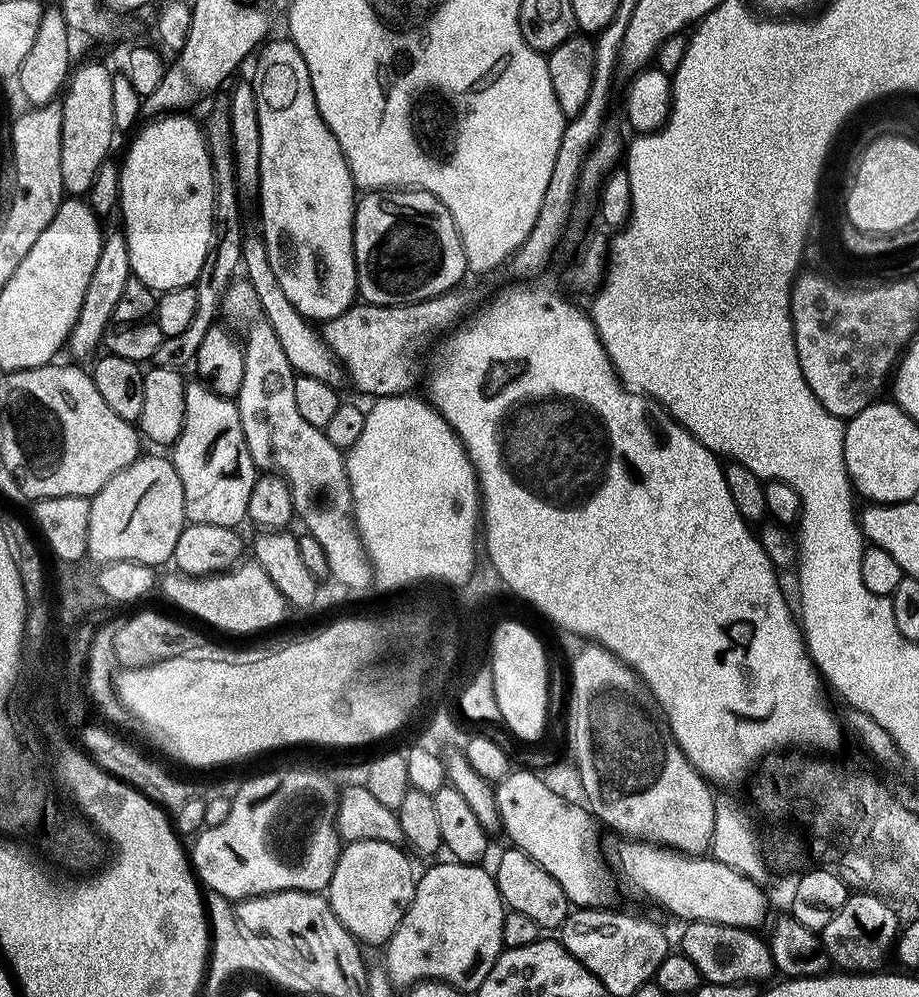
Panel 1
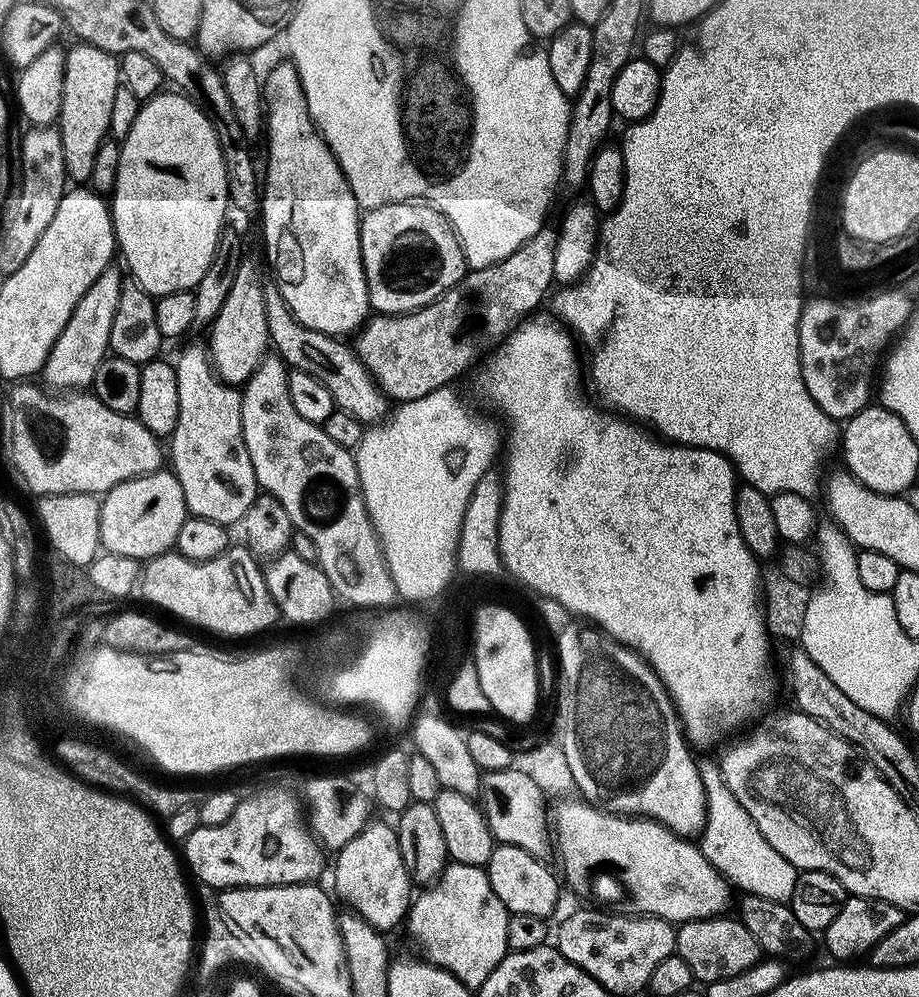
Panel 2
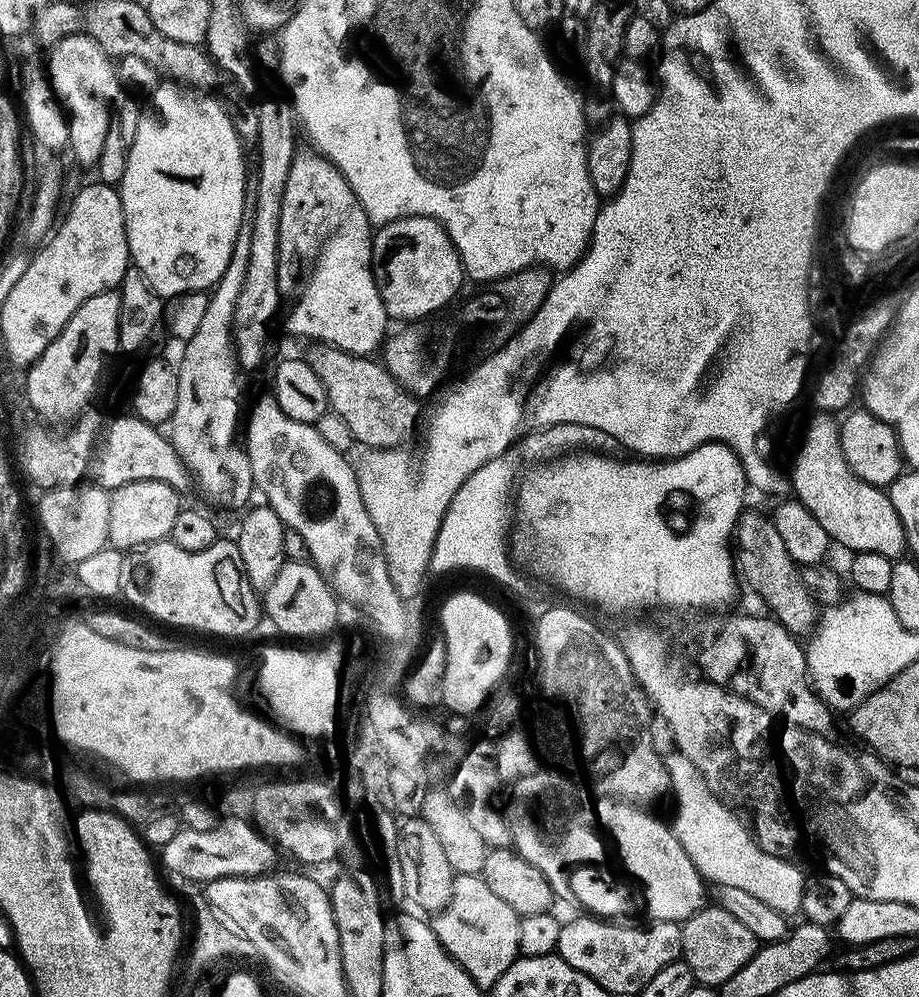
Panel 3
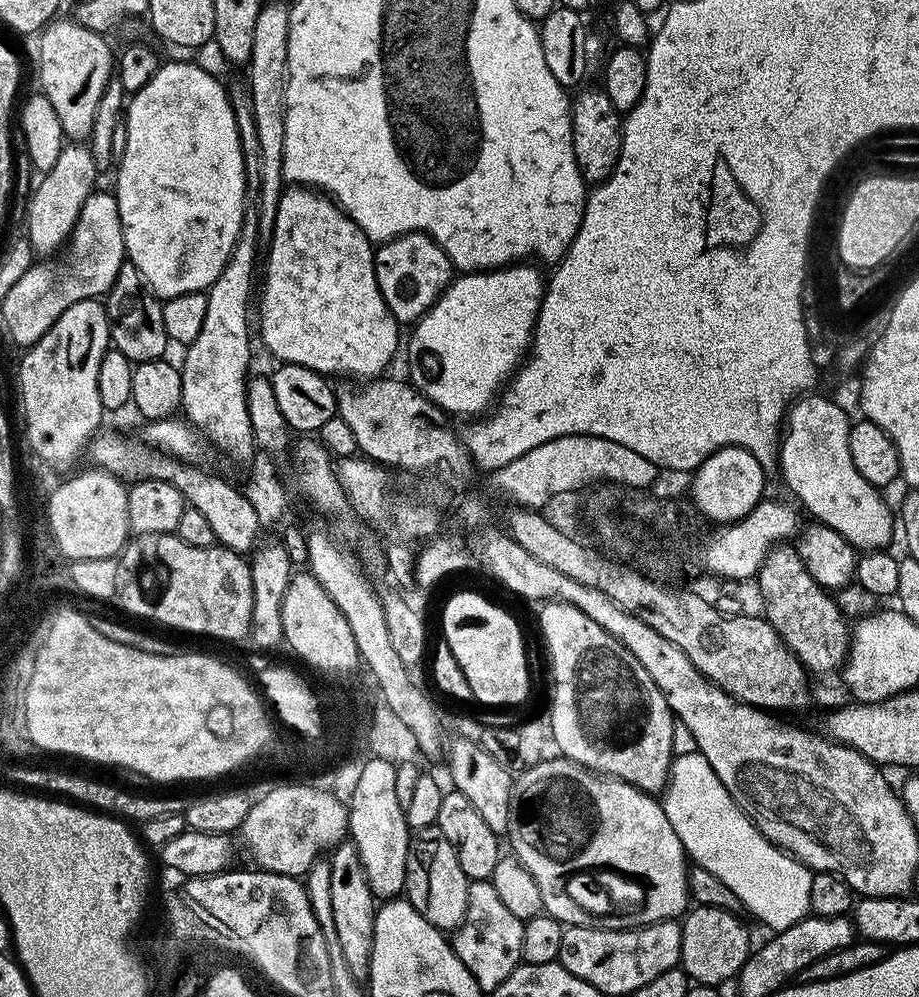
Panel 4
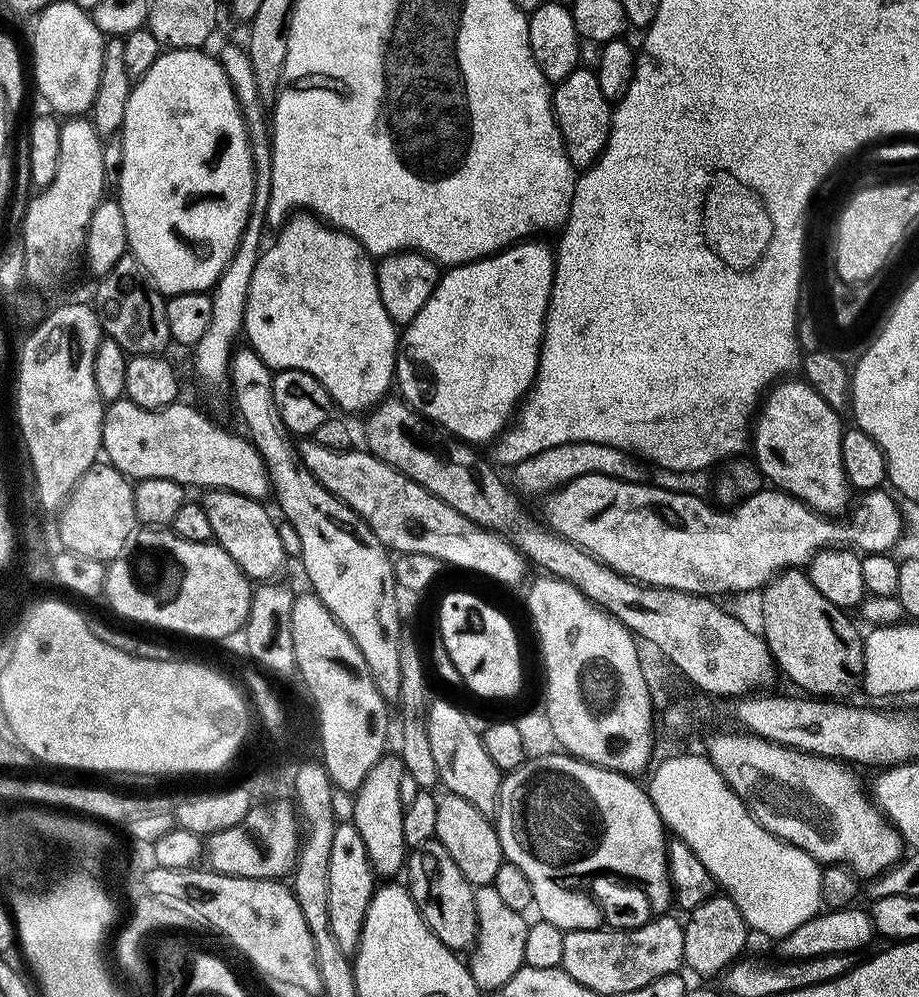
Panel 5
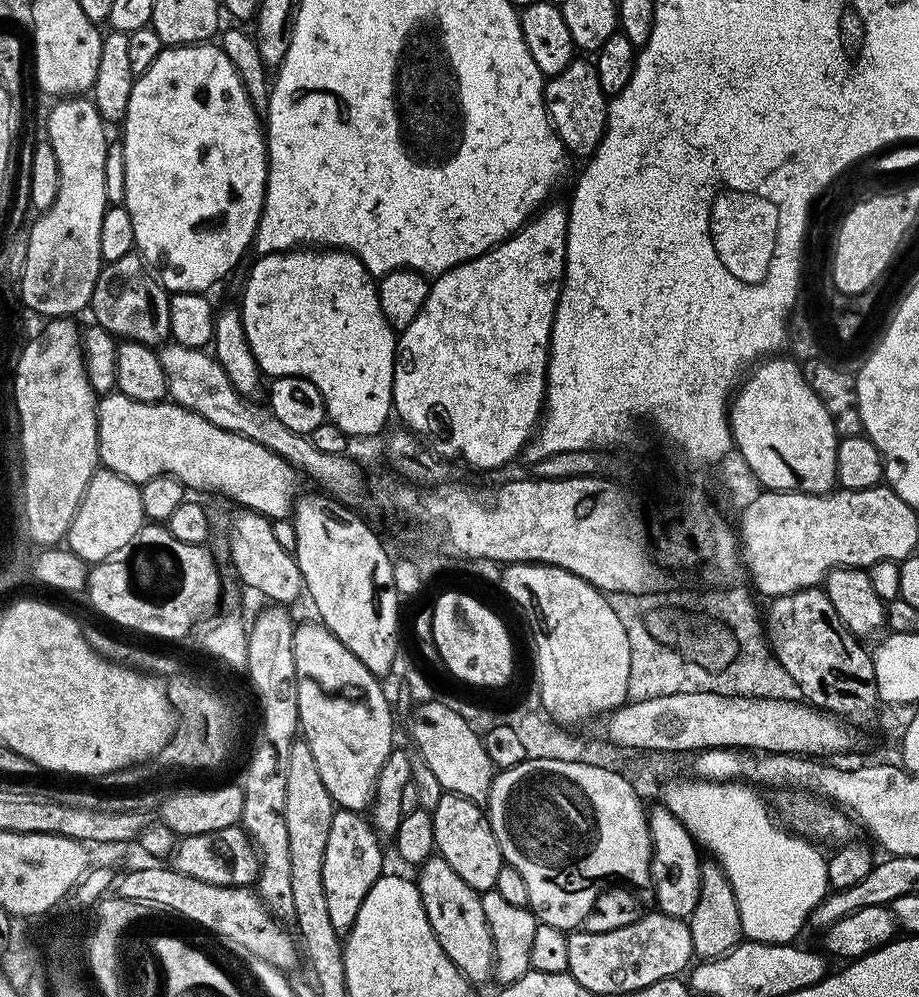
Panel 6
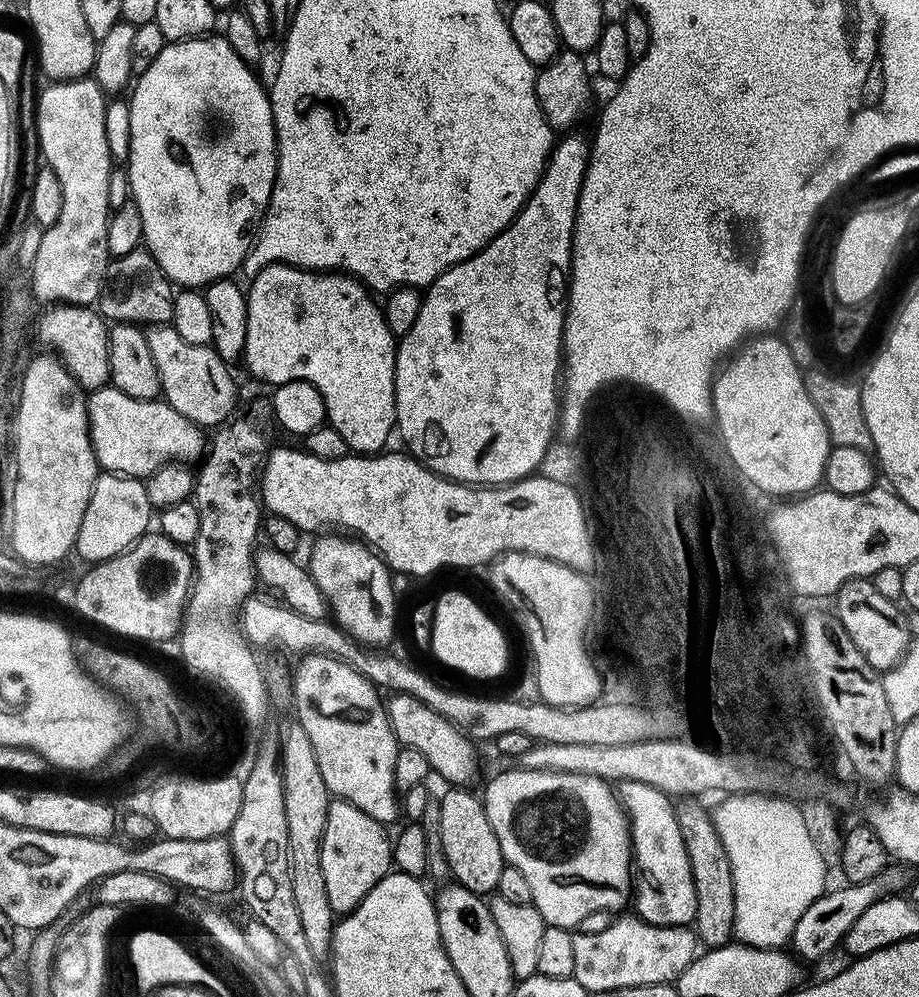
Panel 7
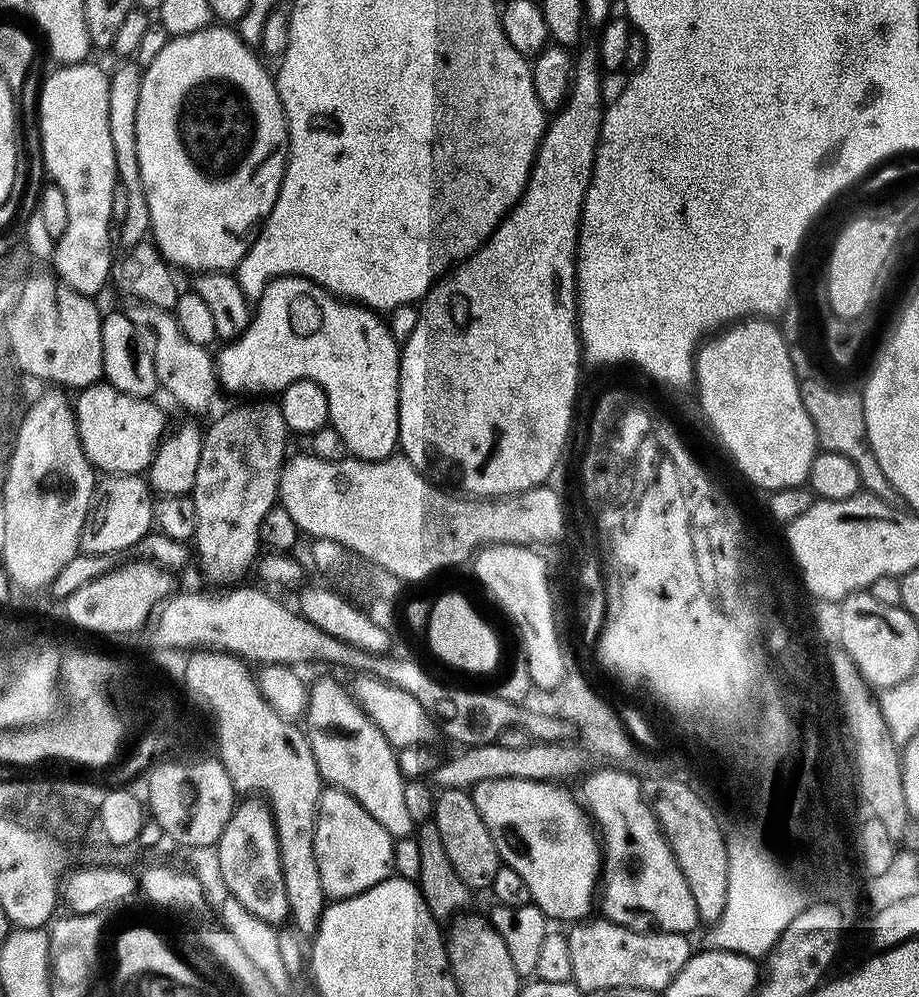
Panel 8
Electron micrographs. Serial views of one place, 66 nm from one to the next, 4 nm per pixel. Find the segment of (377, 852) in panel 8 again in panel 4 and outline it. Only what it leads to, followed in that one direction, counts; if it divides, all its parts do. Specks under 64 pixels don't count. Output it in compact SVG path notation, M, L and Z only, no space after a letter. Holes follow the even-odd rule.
M341 842L331 849L330 852L330 899L334 902L334 930L338 934L338 946L342 948L342 958L346 960L346 966L350 968L350 974L358 981L363 981L368 975L370 966L370 954L372 953L372 943L374 942L374 922L376 921L376 910L378 907L377 897L372 895L368 879L364 876L364 867L360 864L360 855L356 852L356 845L351 842Z

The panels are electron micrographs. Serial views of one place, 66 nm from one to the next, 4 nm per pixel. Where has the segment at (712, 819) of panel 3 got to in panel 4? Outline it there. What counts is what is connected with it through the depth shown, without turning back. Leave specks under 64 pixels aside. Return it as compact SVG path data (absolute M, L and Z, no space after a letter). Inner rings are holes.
M697 750L680 753L671 761L667 783L662 792L661 804L674 832L682 842L685 855L699 868L714 874L720 882L733 890L743 909L756 916L773 931L788 929L810 910L810 882L813 873L803 863L769 842L752 824L752 820L734 802L732 795L722 786L705 756Z

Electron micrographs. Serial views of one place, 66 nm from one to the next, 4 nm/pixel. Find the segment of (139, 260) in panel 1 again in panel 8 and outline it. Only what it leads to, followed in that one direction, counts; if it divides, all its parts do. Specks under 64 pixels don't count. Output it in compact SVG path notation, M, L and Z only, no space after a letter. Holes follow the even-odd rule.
M209 26L202 32L189 36L174 36L162 47L154 62L143 69L140 77L140 93L138 94L138 122L136 123L136 168L142 190L146 194L146 206L150 206L150 222L152 223L151 239L165 260L173 269L185 268L188 274L202 272L227 272L235 269L240 259L248 252L251 233L270 214L274 202L278 198L278 190L282 186L284 167L288 165L288 123L282 110L282 102L278 98L276 82L271 71L260 65L249 45L241 42L239 35L228 26Z

